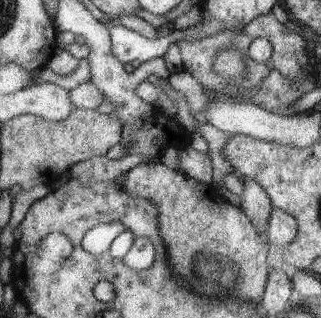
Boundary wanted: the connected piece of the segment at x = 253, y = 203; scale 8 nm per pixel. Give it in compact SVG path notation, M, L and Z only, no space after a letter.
M241 176L241 182L243 182L243 194L241 194L239 210L255 226L257 234L263 236L267 230L267 218L269 218L269 212L273 210L273 206L269 202L269 198L265 196L263 188L253 178Z

